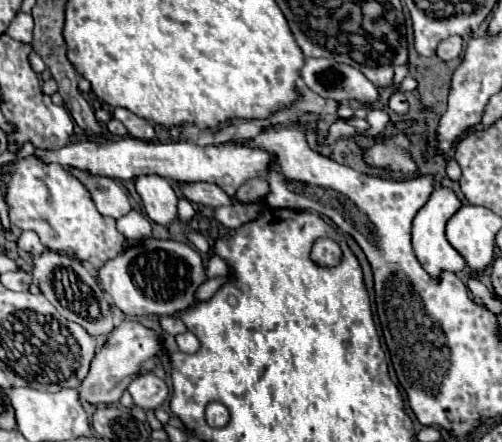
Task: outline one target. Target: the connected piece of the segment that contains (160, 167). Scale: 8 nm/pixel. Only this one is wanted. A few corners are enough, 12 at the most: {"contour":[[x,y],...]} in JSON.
{"contour":[[74,142],[36,150],[44,164],[130,180],[212,182],[230,198],[228,228],[262,206],[236,190],[272,154],[236,144]]}

